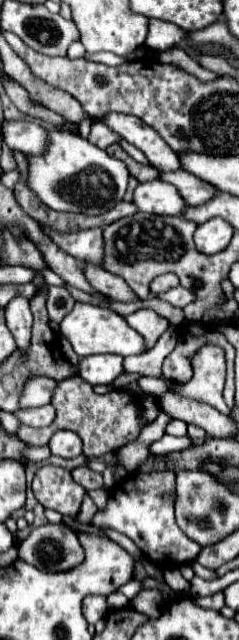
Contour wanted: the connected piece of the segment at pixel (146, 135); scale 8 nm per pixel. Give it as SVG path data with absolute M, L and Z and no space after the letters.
M114 112L114 114L106 116L104 124L110 126L114 132L118 132L124 140L134 144L136 148L140 148L146 154L148 162L154 168L158 168L160 172L182 168L182 166L178 166L178 154L174 150L170 150L170 146L166 146L166 142L162 142L162 136L158 132L150 130L150 126L146 126L140 118Z

